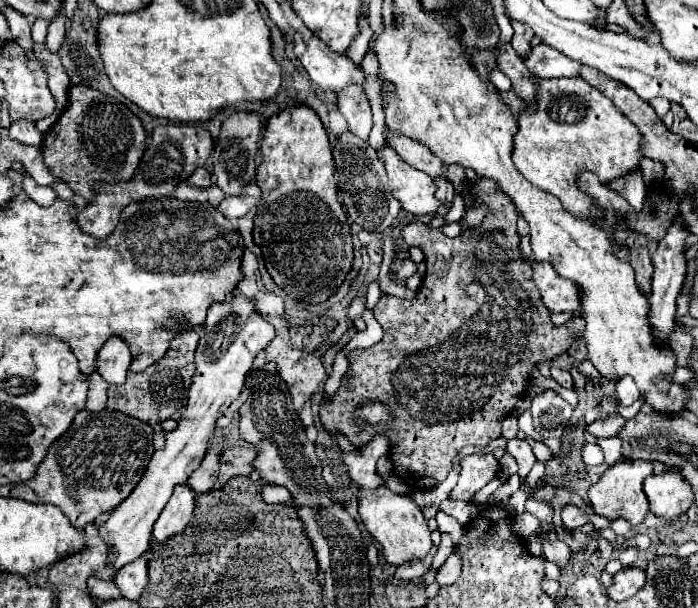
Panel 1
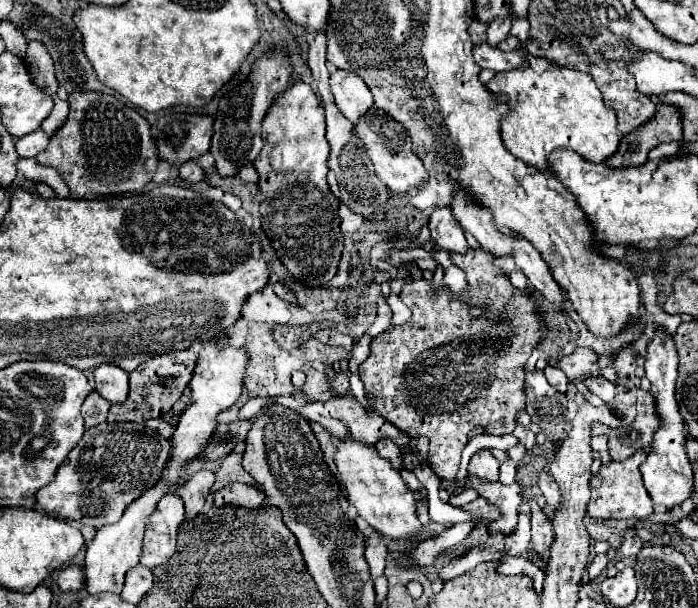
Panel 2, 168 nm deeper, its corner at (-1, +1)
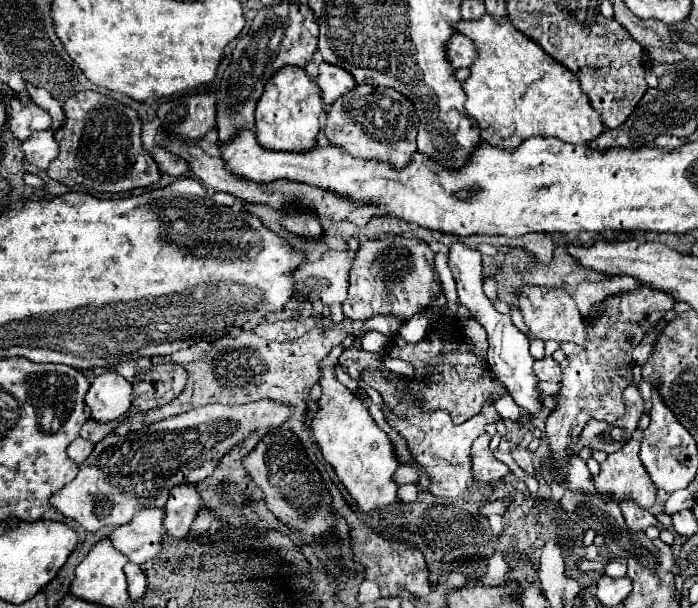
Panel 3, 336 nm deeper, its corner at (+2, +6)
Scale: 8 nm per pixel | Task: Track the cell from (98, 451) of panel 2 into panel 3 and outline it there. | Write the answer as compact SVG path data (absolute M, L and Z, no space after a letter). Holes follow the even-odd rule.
M257 401L249 405L205 405L187 413L163 419L155 425L129 433L125 437L107 435L99 441L73 483L53 495L53 507L67 519L77 521L87 531L101 531L129 523L137 511L149 507L165 507L169 491L177 485L195 485L209 477L219 459L249 433L281 425L289 415L289 407L275 401Z

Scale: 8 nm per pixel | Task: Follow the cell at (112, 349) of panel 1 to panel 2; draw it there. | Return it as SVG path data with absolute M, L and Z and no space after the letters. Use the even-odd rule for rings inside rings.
M100 364L94 370L94 382L96 392L112 404L120 404L128 396L128 374L116 364Z

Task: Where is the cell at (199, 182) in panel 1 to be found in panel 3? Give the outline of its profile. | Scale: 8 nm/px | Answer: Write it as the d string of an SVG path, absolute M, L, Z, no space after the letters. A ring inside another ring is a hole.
M153 147L149 153L155 159L155 163L159 165L161 173L169 173L169 175L175 175L175 177L185 177L189 173L189 167L185 167L185 161L177 159L177 155L163 151L161 147Z

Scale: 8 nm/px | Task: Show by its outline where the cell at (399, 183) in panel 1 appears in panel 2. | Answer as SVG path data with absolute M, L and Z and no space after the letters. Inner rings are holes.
M372 108L368 116L360 118L360 124L356 124L356 136L360 136L368 148L368 154L372 158L372 164L376 168L376 176L394 192L400 196L406 196L410 188L418 186L420 180L428 178L428 172L420 164L420 160L412 152L412 144L408 140L406 128L380 112L378 108Z

